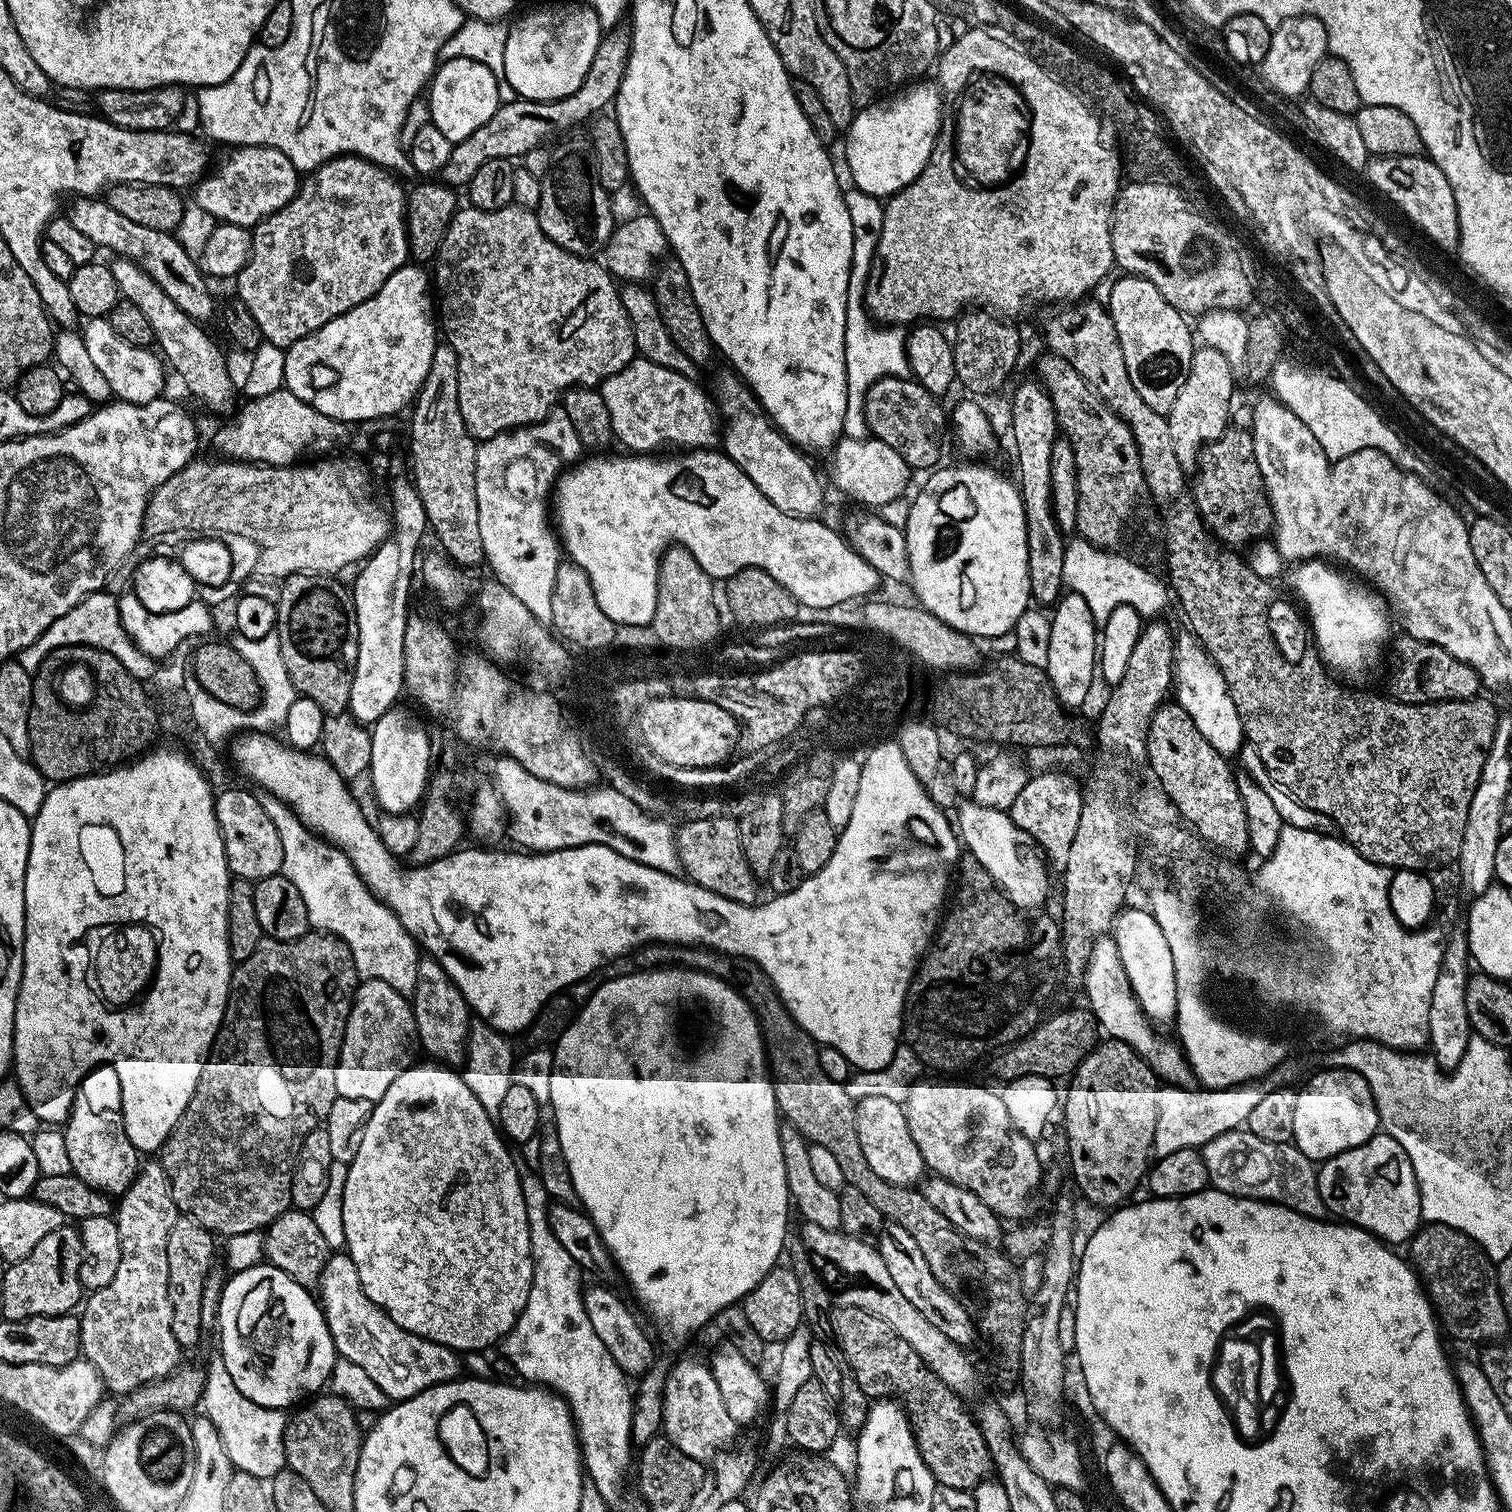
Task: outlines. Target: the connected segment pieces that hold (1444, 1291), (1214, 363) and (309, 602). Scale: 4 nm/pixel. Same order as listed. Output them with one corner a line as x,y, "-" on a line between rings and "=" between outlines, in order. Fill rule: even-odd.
1425,1223
1412,1237
1411,1248
1411,1263
1447,1335
1449,1332
1454,1339
1465,1340
1466,1343
1478,1344
1477,1346
1500,1342
1508,1336
1506,1334
1510,1321
1506,1318
1506,1306
1502,1306
1498,1290
1496,1264
1489,1260
1480,1245
1457,1228
=
1200,346
1193,351
1186,386
1178,390
1178,399
1166,414
1170,439
1174,441
1174,454
1178,454
1178,462
1186,470
1195,469
1200,452
1230,427
1228,411
1232,408
1232,391
1236,388
1232,374
1234,367
1218,350
=
297,574
289,576
279,585
280,598
275,601
275,632
281,639
282,659
289,671
290,681
297,693
313,699
322,711
330,716
348,712
350,686
354,682
354,666
358,662
358,626
352,610
349,593
339,584
339,579
328,574

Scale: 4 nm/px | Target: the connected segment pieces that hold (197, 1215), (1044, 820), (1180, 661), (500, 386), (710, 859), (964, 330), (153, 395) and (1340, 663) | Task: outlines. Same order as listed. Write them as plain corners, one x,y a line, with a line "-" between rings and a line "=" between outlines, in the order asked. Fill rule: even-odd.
309,930
305,936
299,936
296,940
265,938
261,940
258,950
254,950
254,954
250,954
250,958
239,961
232,969
232,987
228,989
228,1005
224,1007
224,1017
219,1030
216,1031
216,1040
212,1044
211,1050
208,1051
208,1057
204,1059
204,1069
200,1075
196,1093
190,1098
182,1118
176,1123
171,1136
158,1153
158,1161
164,1167
165,1174
168,1175
168,1184
173,1200
177,1204
177,1210
183,1214
174,1222
174,1228
170,1231
167,1243
169,1294
170,1302
173,1303
173,1332
181,1349
188,1350
188,1348
194,1347
199,1342
200,1335
205,1335
206,1332
202,1326
202,1290
206,1286
206,1278
214,1266
215,1260
212,1259
216,1256
216,1240
212,1237
212,1232
217,1232
222,1238
247,1232
260,1232
267,1229
284,1212
292,1208
292,1170
296,1167
296,1155
300,1152
306,1134
310,1134
327,1121
330,1106
334,1106
336,1101
337,1094
334,1086
336,1063
340,1057
340,1047
344,1041
344,1027
352,1009
352,1002
356,998
357,987
358,977
350,950
336,936
330,936
319,930
=
1044,772
1041,776
1033,775
1029,779
1022,794
1014,798
1010,815
1012,821
1039,845
1043,855
1054,864
1058,860
1068,860
1070,846
1077,844
1075,835
1079,815
1082,814
1084,795
1082,787
1080,788
1074,777
1063,776
1060,772
=
1191,634
1177,635
1174,640
1176,658
1174,661
1174,700
1190,714
1194,726
1225,758
1232,758
1241,751
1240,743
1245,743
1244,727
1234,710
1234,702
1228,693
1224,675
1208,656
1208,651
-
1240,748
1240,749
1239,749
=
464,206
457,211
455,218
446,230
446,238
442,238
440,252
436,255
434,267
434,288
438,293
438,320
448,331
447,344
458,354
458,406
462,410
462,422
466,422
468,432
477,441
490,439
499,432
509,429
526,427
547,418
548,414
557,407
563,393
570,388
581,386
599,386
606,378
618,374
621,370
637,359
638,353
634,346
634,334
630,326
630,318
620,301
620,288
612,281
613,273
607,267
603,268
592,258
575,256
562,246
558,246
540,229
540,223
535,212
509,206
502,210
478,210
=
714,817
712,820
690,821
681,825
681,828
675,829
674,835
676,853
687,879
722,898
730,898
739,904
756,904
758,880
746,862
739,823
730,817
=
968,310
955,321
956,340
951,341
952,357
954,358
954,370
959,387
964,387
965,393
973,397
988,396
991,392
996,392
1012,376
1012,371
1016,368
1016,359
1020,356
1020,336
1016,333
1015,323
1001,318
988,310
=
92,318
82,328
82,335
91,361
98,366
103,377
110,384
110,390
117,401
126,404
145,404
157,399
164,388
165,365
155,351
146,348
132,348
130,342
122,342
106,318
=
1320,558
1297,563
1293,567
1296,569
1292,572
1292,588
1300,595
1299,603
1310,621
1312,639
1316,641
1316,650
1321,661
1333,673
1360,676
1375,666
1380,652
1383,648
1385,651
1389,643
1390,608
1379,591
1351,575
1344,576
1339,572
1339,567
1336,569
1331,566
1336,567

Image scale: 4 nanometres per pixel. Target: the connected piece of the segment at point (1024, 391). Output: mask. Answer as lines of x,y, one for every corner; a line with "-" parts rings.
1028,380
1016,388
1012,396
1012,444
1016,447
1016,476
1026,514
1026,544
1028,546
1028,577
1030,597
1040,604
1055,605
1065,591
1062,578
1065,533
1060,531
1052,509
1052,479
1050,458
1058,443
1054,406
1043,384

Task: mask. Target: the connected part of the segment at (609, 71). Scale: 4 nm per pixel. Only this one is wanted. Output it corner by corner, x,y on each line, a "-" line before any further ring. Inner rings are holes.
617,26
604,34
592,61
588,64
584,76
580,80
578,90
570,95
563,96
557,100
525,100
523,98
512,98
512,101
501,103
496,113
470,138
452,145
452,153
446,162
442,173
443,183
457,189
463,189
474,178
474,173
490,158
506,158
515,161
523,158
526,150
534,150
547,145
548,140
576,128
580,123
591,121
597,114
603,113
604,108
615,101
616,95
620,93
622,78
626,74
626,66
632,49
632,33
627,27

